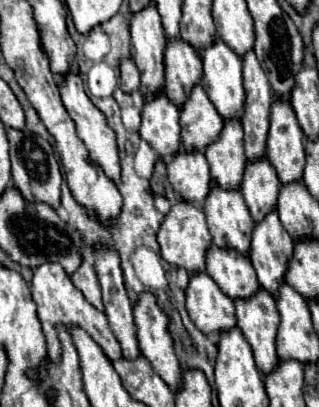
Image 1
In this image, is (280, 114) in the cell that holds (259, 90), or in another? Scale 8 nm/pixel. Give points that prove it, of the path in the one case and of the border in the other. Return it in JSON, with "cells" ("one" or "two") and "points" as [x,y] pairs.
{"cells":"two","points":[[265,155],[265,148],[270,126],[270,109],[274,97]]}

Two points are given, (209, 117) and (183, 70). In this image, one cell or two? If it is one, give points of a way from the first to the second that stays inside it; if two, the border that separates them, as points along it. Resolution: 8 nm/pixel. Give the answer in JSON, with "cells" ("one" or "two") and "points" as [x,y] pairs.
{"cells":"two","points":[[180,109],[182,103],[186,100],[186,95],[189,95],[190,89],[193,86],[195,86],[195,84],[200,83]]}

